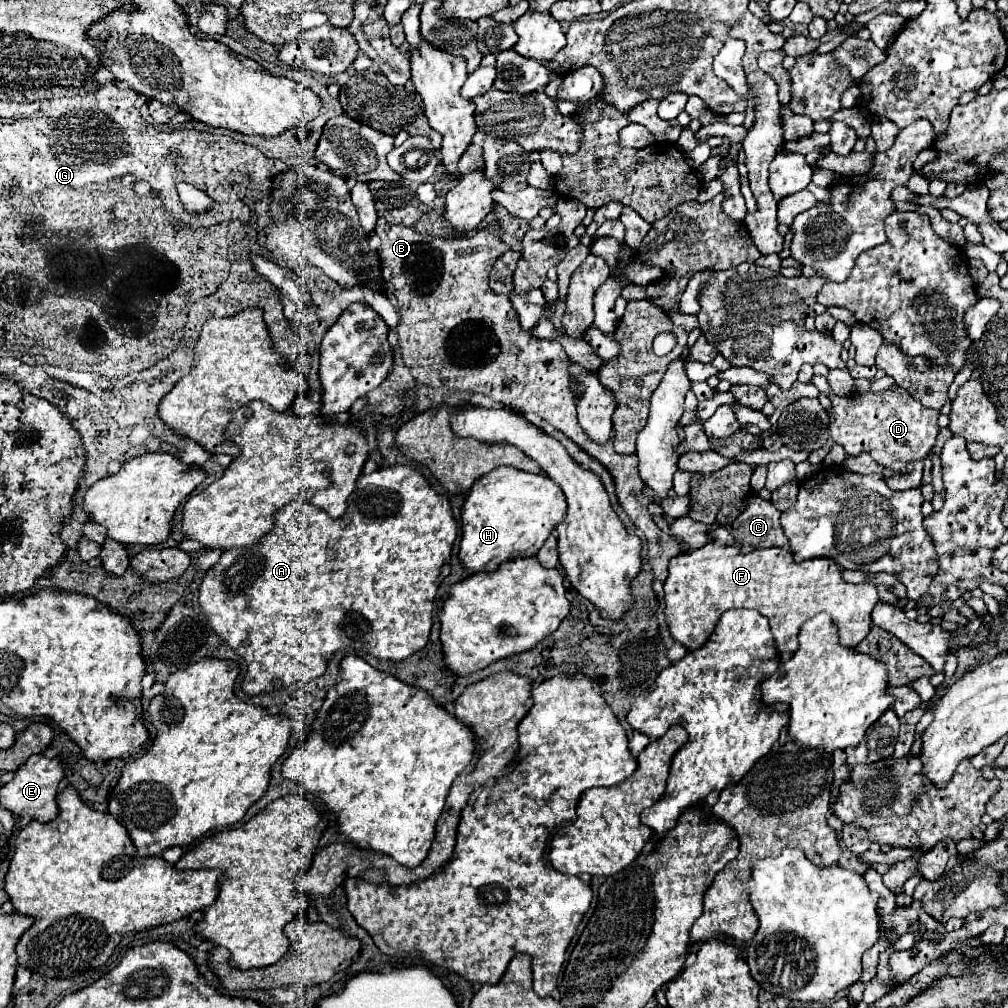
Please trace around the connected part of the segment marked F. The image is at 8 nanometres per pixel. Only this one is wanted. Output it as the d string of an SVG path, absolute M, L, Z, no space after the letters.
M709 542L699 550L681 552L671 558L669 576L663 588L669 634L689 652L701 648L701 644L713 634L721 614L731 608L753 608L763 614L769 620L779 654L793 654L797 650L801 624L819 612L833 618L841 646L855 648L869 634L871 610L879 602L873 584L845 582L833 560L793 562L787 546L741 554L737 544L719 546Z

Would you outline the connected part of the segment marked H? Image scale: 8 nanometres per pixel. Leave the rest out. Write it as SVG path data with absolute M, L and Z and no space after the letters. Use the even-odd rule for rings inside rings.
M499 466L489 474L477 478L465 498L461 508L461 544L459 544L459 560L471 572L493 572L505 560L515 558L533 558L537 556L543 542L551 536L555 524L563 520L567 512L565 494L561 488L547 478L545 474L529 474L511 466Z

